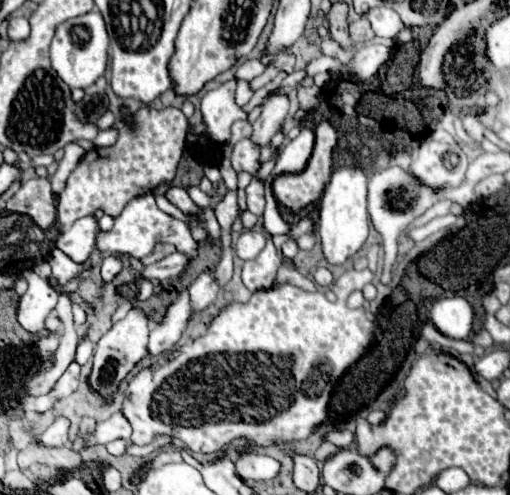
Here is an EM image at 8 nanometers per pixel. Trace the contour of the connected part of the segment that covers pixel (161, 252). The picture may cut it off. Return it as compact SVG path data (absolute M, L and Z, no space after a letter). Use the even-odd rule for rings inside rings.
M158 245L158 247L154 249L154 253L152 253L152 255L148 255L146 259L142 259L142 263L144 263L144 265L156 263L156 261L160 261L160 259L168 257L172 251L174 251L174 247L172 247L172 245Z

